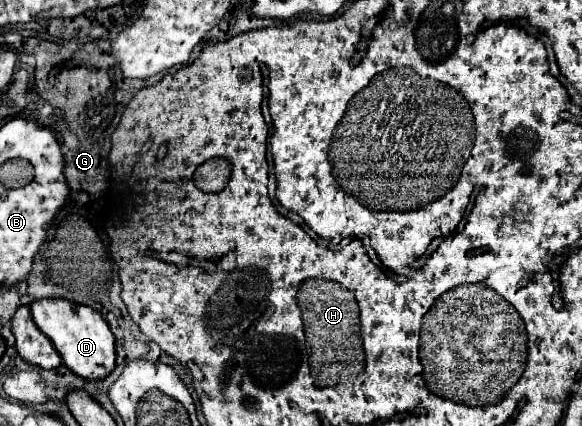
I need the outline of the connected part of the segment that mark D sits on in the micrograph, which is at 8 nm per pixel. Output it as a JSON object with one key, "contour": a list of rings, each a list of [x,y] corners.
{"contour":[[[56,297],[32,301],[30,311],[32,311],[34,323],[54,343],[56,351],[60,353],[64,365],[70,371],[86,379],[100,379],[114,369],[116,365],[114,363],[116,359],[114,335],[108,323],[104,321],[104,317],[100,315],[100,311],[88,305],[80,305],[80,303],[74,303],[68,299],[56,299]]]}

